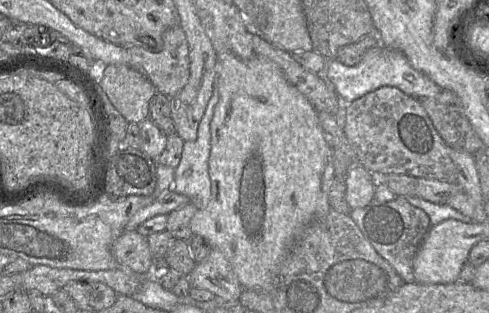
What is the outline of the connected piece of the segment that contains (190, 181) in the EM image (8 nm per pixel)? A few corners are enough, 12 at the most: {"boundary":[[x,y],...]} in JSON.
{"boundary":[[212,96],[197,138],[184,141],[172,191],[198,207],[211,198],[210,123]]}

